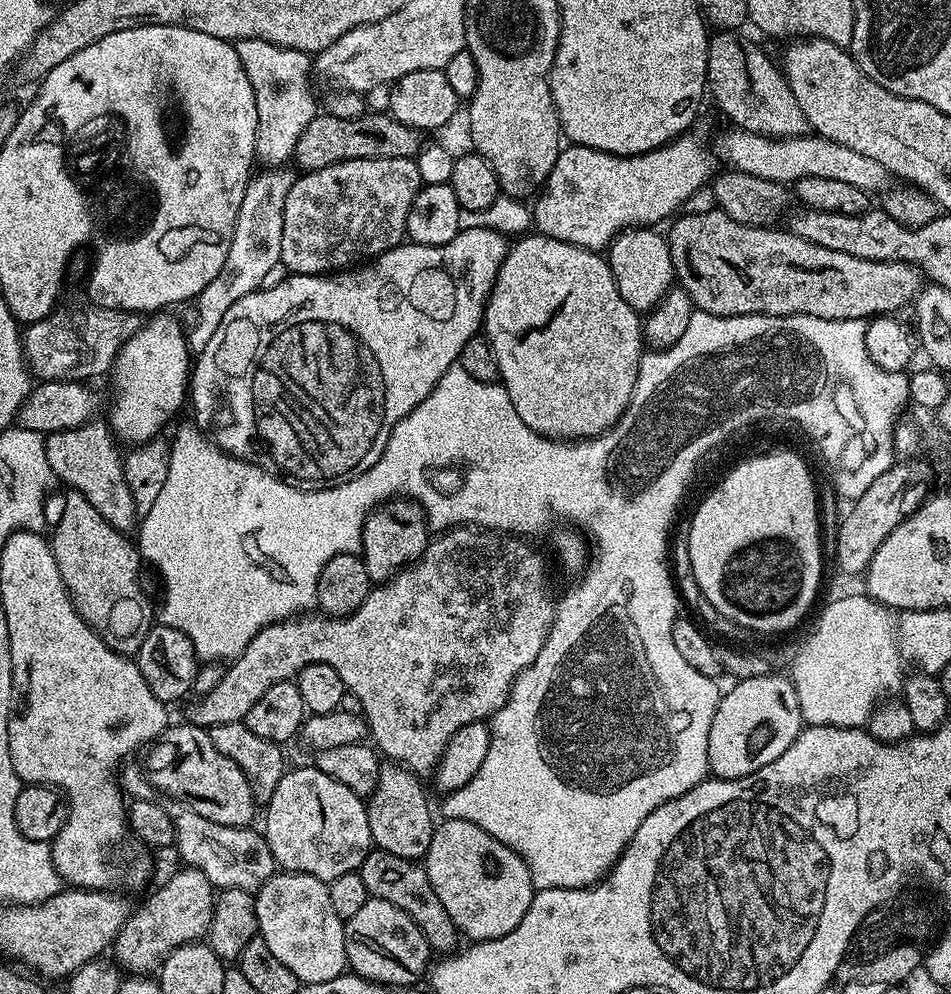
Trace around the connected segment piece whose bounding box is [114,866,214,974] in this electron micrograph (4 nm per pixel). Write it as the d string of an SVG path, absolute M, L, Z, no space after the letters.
M187 866L181 867L181 872L176 872L172 877L169 878L168 881L164 884L164 889L161 890L160 893L157 894L156 897L153 898L152 902L148 906L148 910L141 914L140 917L137 918L136 921L133 919L131 922L125 923L124 927L121 928L120 933L117 934L114 941L114 953L116 952L116 960L115 963L119 965L121 969L125 973L128 971L128 974L152 974L159 969L160 965L164 963L164 960L172 953L173 948L181 948L184 944L194 944L200 941L203 941L205 937L208 935L208 927L210 926L210 922L212 921L212 905L214 903L214 889L212 884L206 878L206 874L202 874L199 872L197 868L190 868Z

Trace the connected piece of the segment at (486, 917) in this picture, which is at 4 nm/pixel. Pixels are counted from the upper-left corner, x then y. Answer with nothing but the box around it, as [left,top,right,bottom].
[422,819,534,942]

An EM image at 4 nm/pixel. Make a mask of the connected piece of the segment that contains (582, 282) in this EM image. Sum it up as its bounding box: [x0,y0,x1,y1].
[482,234,646,442]

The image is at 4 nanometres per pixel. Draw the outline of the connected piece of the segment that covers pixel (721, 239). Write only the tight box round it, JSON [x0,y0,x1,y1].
[666,210,922,320]

